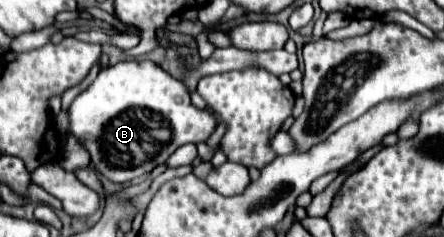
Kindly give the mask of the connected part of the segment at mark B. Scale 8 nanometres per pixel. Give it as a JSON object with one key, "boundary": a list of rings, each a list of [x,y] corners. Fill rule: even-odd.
{"boundary":[[[147,59],[121,61],[99,71],[89,89],[69,107],[71,133],[91,153],[93,167],[107,179],[123,183],[151,173],[185,143],[205,143],[217,127],[209,109],[197,109],[185,85]]]}

